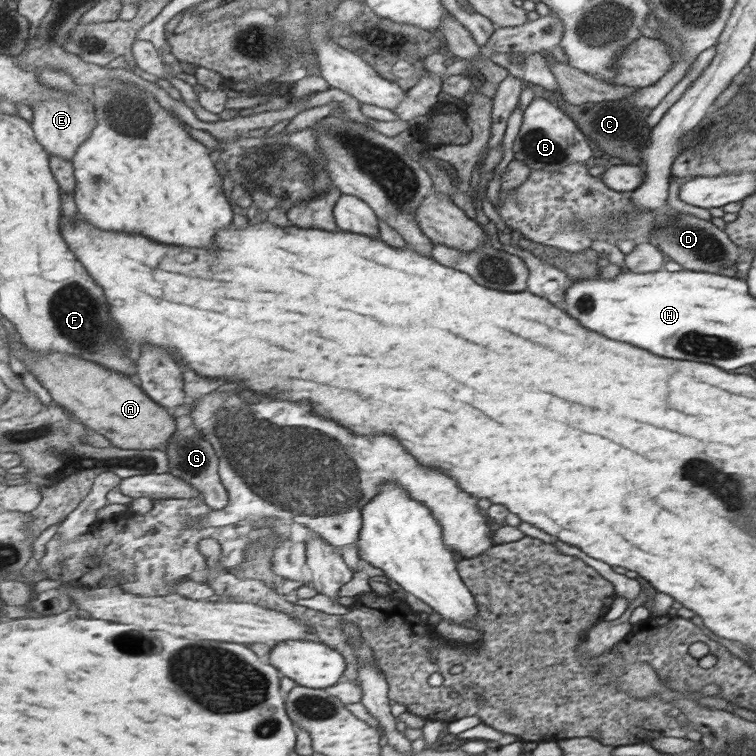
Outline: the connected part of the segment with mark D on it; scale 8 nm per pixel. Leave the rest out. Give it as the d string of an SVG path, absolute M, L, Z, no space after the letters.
M666 211L663 221L655 226L651 243L674 262L678 262L684 270L712 272L712 274L722 274L722 270L726 268L735 268L742 252L742 248L734 244L725 231L714 225L712 221L686 213L673 215L669 211Z

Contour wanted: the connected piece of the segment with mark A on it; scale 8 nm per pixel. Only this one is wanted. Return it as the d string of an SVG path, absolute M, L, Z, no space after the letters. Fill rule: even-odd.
M15 325L14 327L15 329L8 336L5 327L2 327L7 347L11 350L11 354L22 361L39 379L56 403L68 408L68 411L94 432L103 434L117 450L167 449L170 439L177 433L178 420L171 410L156 402L139 381L134 380L130 375L108 370L106 366L96 364L92 360L78 358L76 354L52 352L39 355L32 352L22 342L21 332Z

